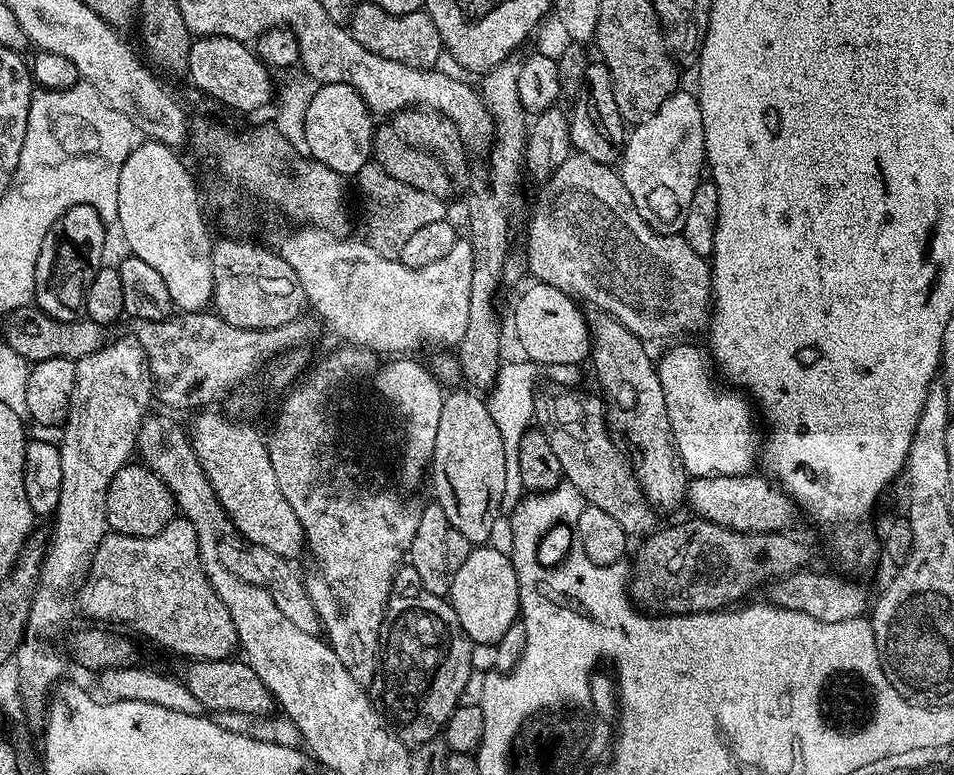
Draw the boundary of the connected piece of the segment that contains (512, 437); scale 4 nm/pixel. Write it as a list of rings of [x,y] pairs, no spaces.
[[[519,358],[514,362],[505,361],[496,375],[496,380],[489,389],[486,403],[492,419],[498,425],[499,434],[502,437],[503,446],[506,453],[506,491],[502,494],[500,503],[500,513],[510,516],[517,508],[524,497],[524,487],[522,486],[522,474],[519,473],[518,450],[521,440],[529,431],[536,411],[536,394],[538,391],[539,365],[533,364],[524,358]]]

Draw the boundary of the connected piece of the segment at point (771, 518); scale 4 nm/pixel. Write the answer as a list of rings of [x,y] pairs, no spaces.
[[[749,474],[747,476],[697,476],[689,479],[686,489],[687,507],[692,507],[697,517],[714,522],[718,526],[726,526],[730,530],[739,532],[783,532],[787,533],[788,528],[798,517],[798,509],[792,497],[784,493],[784,489],[777,486],[771,479],[763,475]]]

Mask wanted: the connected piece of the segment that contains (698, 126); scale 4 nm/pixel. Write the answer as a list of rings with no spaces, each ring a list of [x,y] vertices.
[[[673,91],[660,109],[627,133],[618,171],[638,214],[661,236],[683,233],[686,209],[706,168],[704,131],[699,99],[688,92]]]

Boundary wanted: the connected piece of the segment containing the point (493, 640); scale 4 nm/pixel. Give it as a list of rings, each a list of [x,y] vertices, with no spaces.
[[[493,546],[473,547],[470,558],[452,573],[447,601],[452,605],[458,622],[473,645],[494,646],[510,630],[510,626],[520,620],[520,591],[518,574],[512,565],[512,557],[507,551],[499,552]]]

